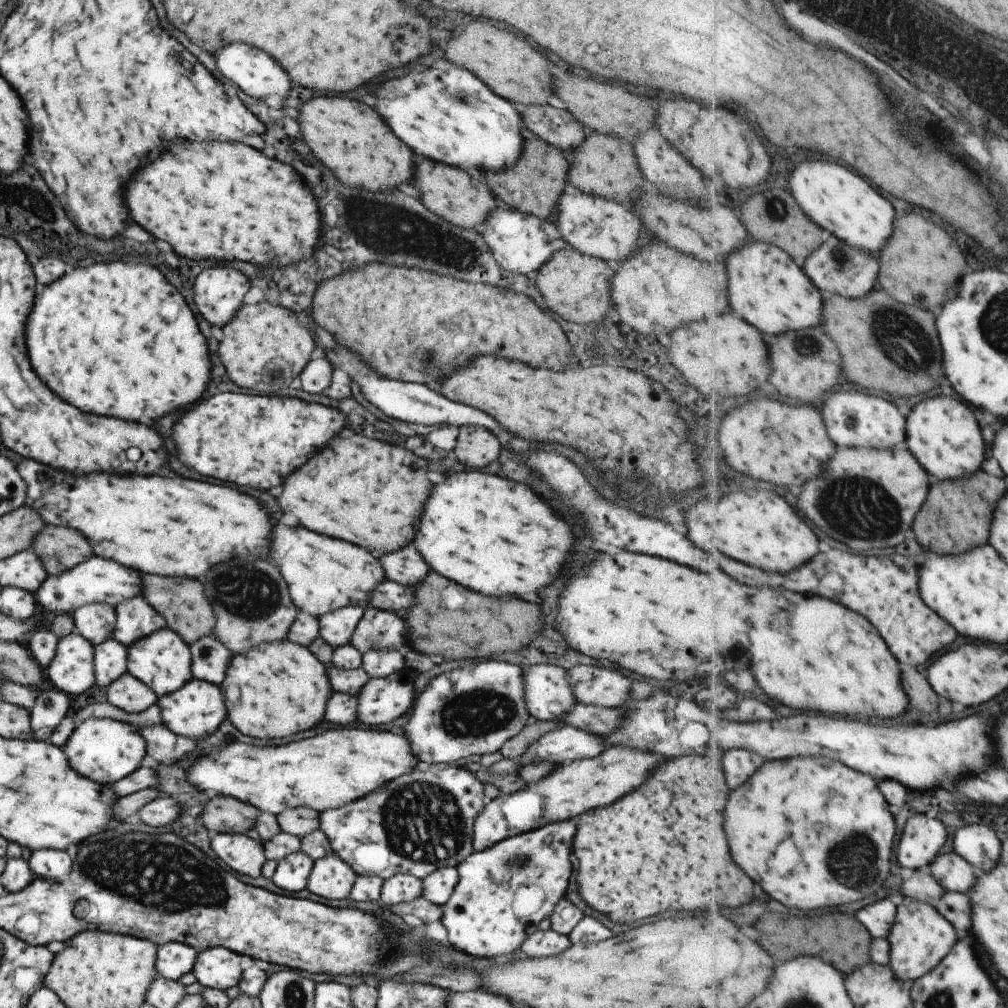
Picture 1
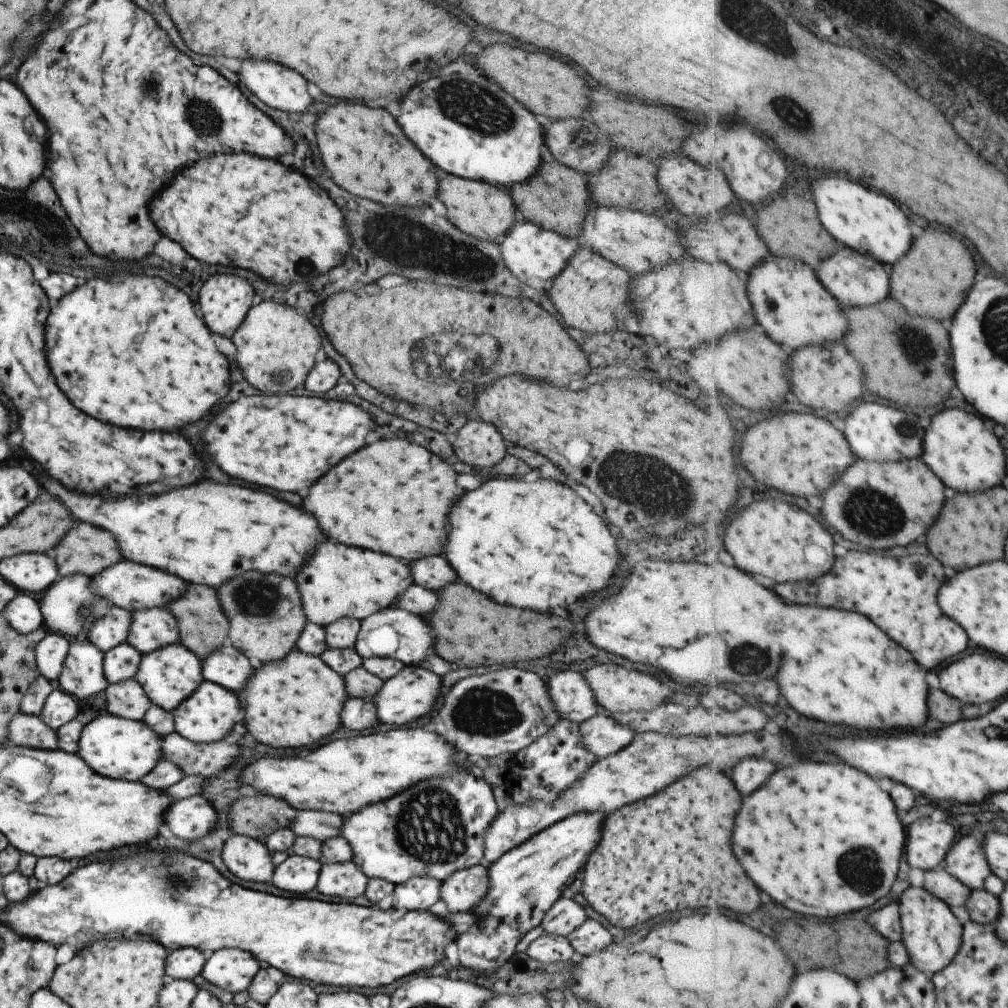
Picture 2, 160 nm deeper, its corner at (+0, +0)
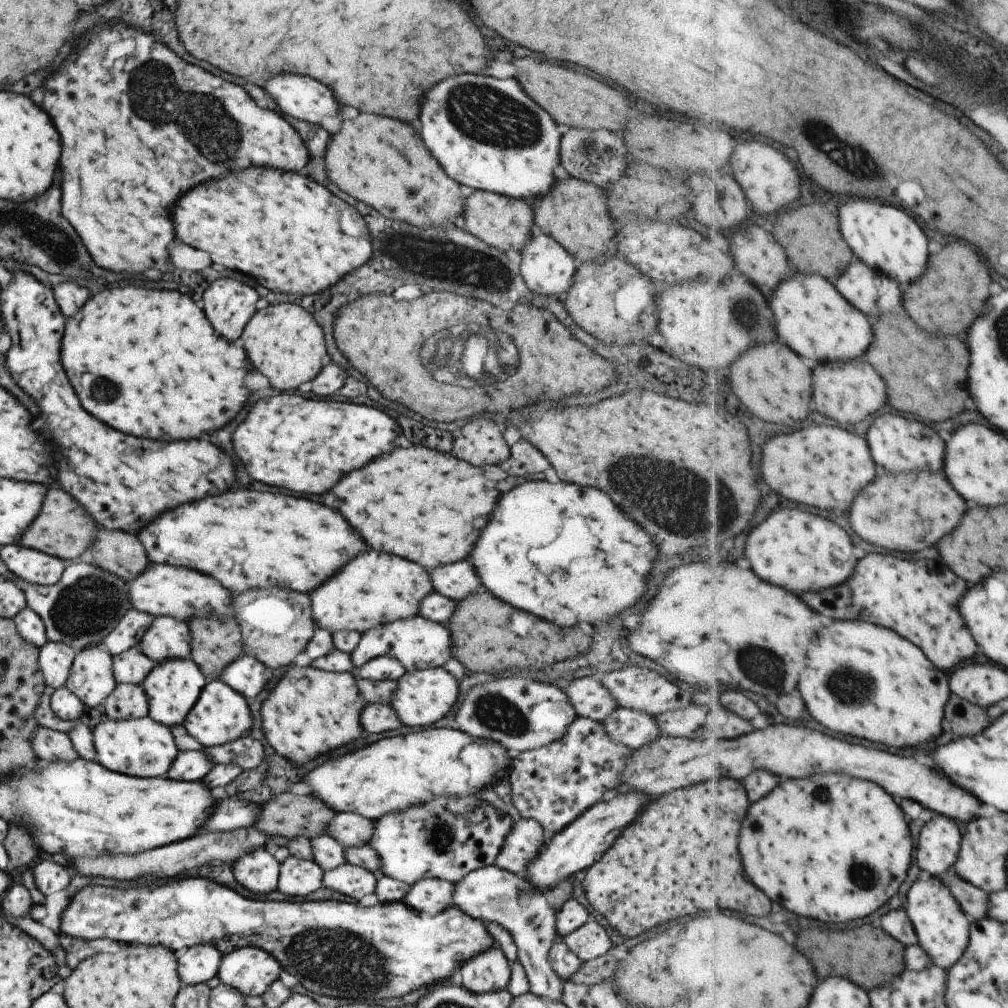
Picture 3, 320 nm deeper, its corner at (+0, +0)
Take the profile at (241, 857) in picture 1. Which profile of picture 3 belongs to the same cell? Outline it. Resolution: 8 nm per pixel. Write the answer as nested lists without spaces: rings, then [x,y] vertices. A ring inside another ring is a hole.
[[[270,848],[253,849],[230,868],[233,878],[252,894],[269,896],[277,891],[278,867]]]

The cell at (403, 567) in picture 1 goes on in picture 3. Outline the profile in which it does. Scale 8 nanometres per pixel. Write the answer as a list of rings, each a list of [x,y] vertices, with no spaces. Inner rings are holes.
[[[467,562],[449,564],[431,572],[432,590],[456,602],[465,598],[479,586],[475,570]]]

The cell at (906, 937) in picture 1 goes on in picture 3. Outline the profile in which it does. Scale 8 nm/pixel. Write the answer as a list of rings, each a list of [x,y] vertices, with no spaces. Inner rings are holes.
[[[938,877],[918,879],[907,894],[905,908],[914,924],[920,944],[932,958],[933,966],[950,970],[968,949],[970,938],[969,918],[965,916],[960,902],[951,894],[951,889]]]

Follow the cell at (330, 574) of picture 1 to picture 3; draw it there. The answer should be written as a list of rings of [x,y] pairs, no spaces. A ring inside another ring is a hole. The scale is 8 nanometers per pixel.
[[[371,552],[361,554],[345,564],[335,576],[331,576],[321,588],[309,594],[314,626],[330,633],[355,631],[362,635],[370,628],[418,614],[423,597],[432,590],[429,574],[403,558]]]

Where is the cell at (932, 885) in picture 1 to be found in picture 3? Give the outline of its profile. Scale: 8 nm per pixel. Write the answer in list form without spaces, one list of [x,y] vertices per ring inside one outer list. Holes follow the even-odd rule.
[[[959,874],[957,878],[947,878],[945,884],[953,890],[955,898],[967,914],[975,918],[989,917],[990,894],[986,890],[975,886],[961,876],[959,878]]]

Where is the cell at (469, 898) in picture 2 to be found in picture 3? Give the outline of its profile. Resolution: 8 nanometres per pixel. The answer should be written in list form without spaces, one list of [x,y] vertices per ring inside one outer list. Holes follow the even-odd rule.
[[[494,864],[481,867],[466,874],[459,882],[456,882],[453,889],[452,904],[462,913],[474,918],[475,920],[499,924],[510,934],[514,945],[516,946],[516,960],[521,964],[528,980],[529,993],[548,998],[551,1001],[561,1001],[562,981],[551,968],[547,958],[550,946],[557,938],[554,929],[554,910],[552,906],[545,901],[543,893],[534,889],[523,876],[507,872],[497,868]]]

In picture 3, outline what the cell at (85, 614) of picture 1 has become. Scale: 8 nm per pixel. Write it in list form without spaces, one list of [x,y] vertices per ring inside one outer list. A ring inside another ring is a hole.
[[[135,608],[127,610],[117,623],[117,626],[102,640],[101,647],[113,656],[137,647],[142,634],[152,623],[150,614],[138,611]]]

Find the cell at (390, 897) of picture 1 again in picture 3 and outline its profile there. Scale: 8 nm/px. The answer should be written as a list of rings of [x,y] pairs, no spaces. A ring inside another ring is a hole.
[[[425,879],[410,885],[401,902],[413,910],[428,915],[437,915],[453,907],[454,886],[443,879]]]

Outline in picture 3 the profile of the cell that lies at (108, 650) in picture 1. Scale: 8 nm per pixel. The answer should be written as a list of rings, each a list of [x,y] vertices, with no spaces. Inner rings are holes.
[[[131,647],[121,654],[113,655],[112,675],[116,683],[133,683],[140,685],[146,674],[153,668],[154,662],[149,660],[137,647]]]

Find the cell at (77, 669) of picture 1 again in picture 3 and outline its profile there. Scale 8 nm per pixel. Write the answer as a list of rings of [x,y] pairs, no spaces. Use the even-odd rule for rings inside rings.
[[[95,645],[74,654],[64,686],[89,708],[103,704],[115,688],[111,657],[107,650]]]

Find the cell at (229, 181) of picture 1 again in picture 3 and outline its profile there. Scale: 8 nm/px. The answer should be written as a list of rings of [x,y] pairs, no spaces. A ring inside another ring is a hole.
[[[249,168],[195,186],[177,200],[171,210],[171,220],[177,240],[207,252],[213,264],[253,276],[257,284],[273,292],[305,295],[327,290],[347,272],[355,270],[355,266],[363,266],[371,256],[367,226],[349,204],[333,198],[329,190],[311,178],[273,168]]]

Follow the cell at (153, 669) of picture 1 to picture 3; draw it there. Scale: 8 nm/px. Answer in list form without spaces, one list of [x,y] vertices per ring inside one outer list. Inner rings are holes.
[[[171,659],[154,663],[153,668],[149,671],[149,674],[146,674],[144,681],[140,684],[148,702],[148,717],[167,726],[167,728],[181,725],[187,713],[195,704],[206,681],[207,678],[204,674],[201,674],[193,661]]]

